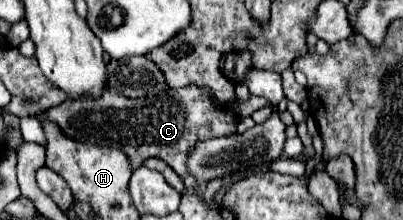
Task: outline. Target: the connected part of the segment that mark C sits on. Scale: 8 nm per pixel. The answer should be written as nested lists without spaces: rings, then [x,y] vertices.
[[[106,84],[102,96],[82,96],[82,100],[66,100],[38,118],[46,116],[60,124],[60,128],[78,142],[122,148],[128,154],[132,168],[138,168],[138,164],[152,156],[164,160],[184,180],[186,190],[198,188],[196,178],[186,166],[194,144],[216,136],[234,136],[236,124],[240,120],[226,106],[216,106],[216,98],[208,88],[196,84],[188,84],[178,90],[170,88],[154,98],[126,98]]]

